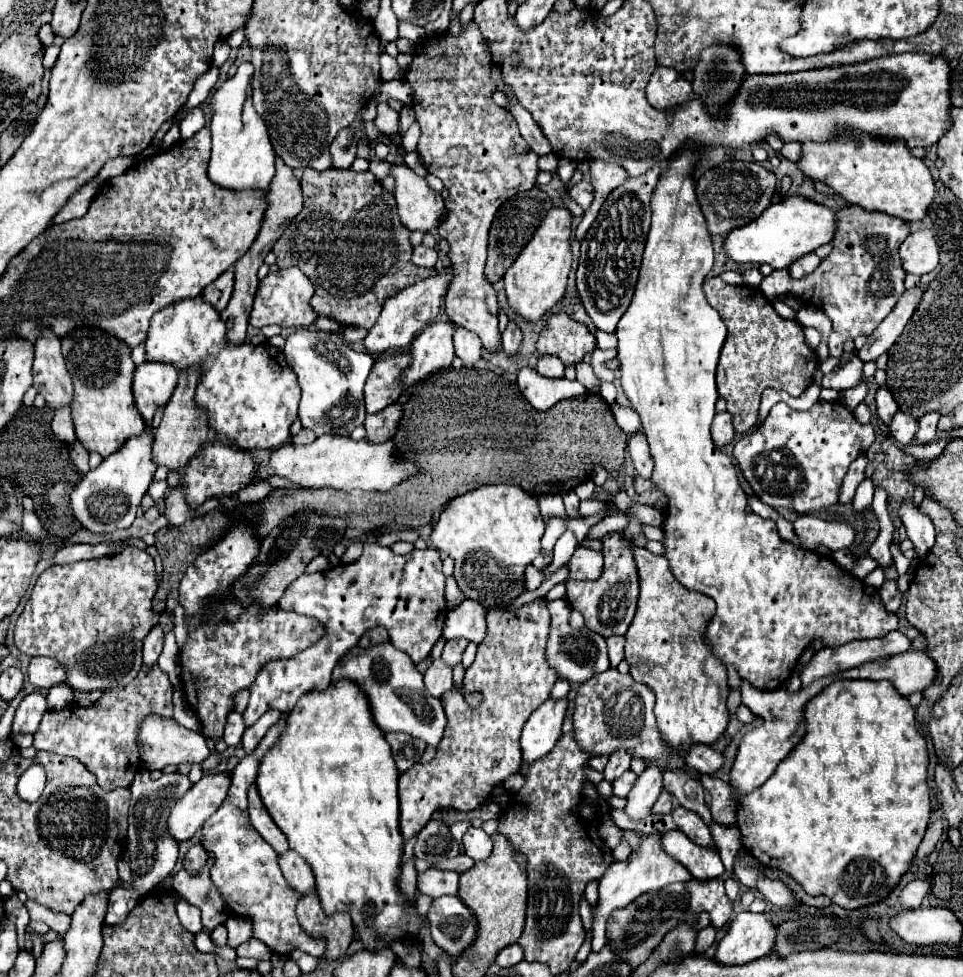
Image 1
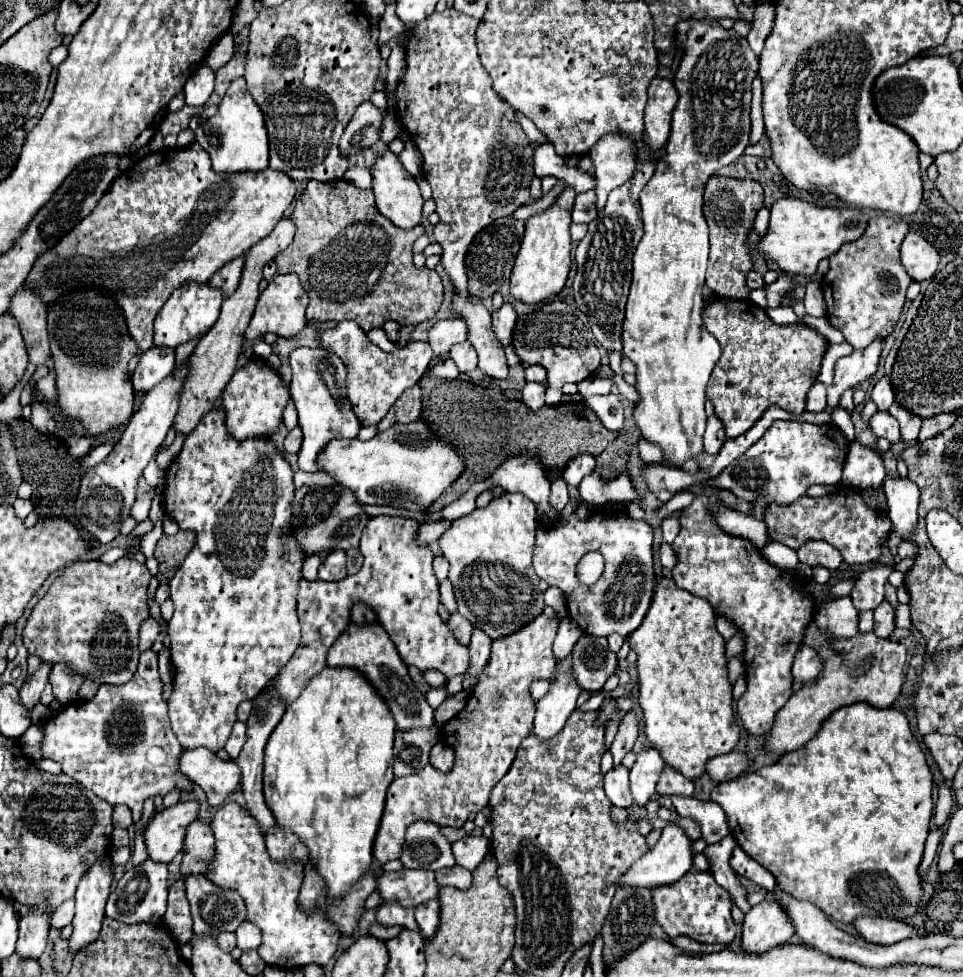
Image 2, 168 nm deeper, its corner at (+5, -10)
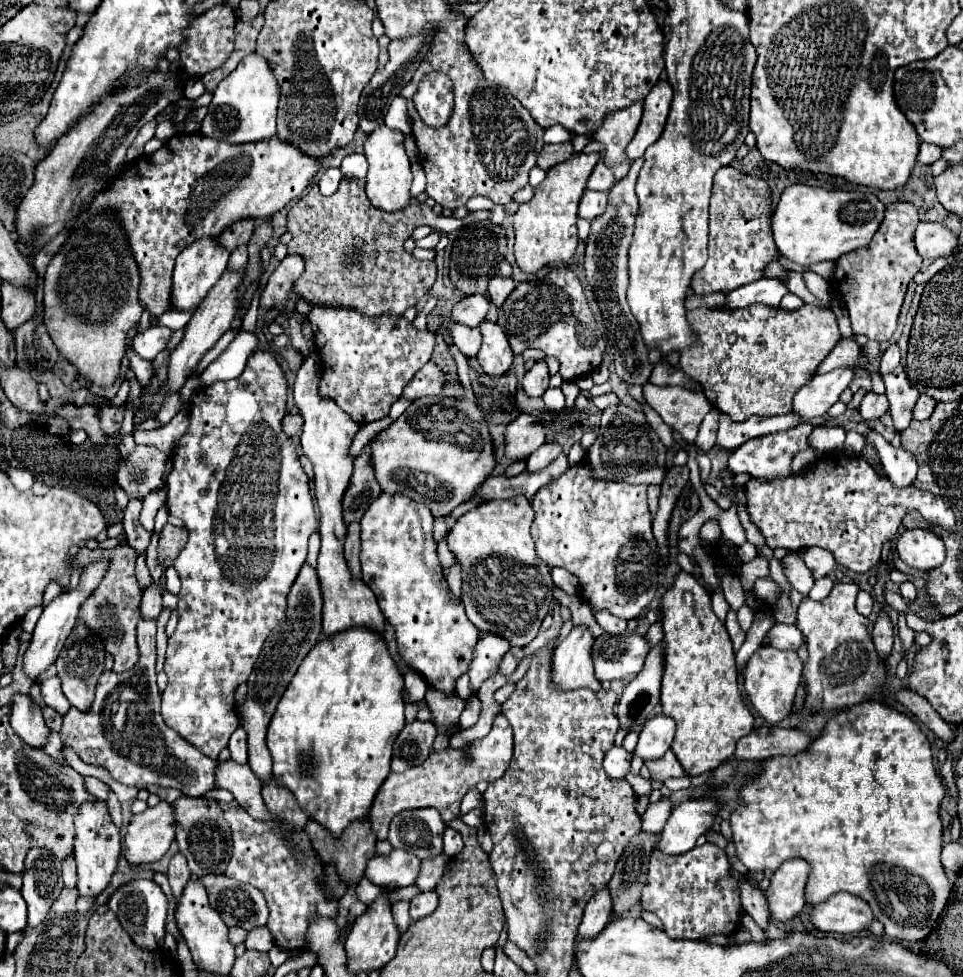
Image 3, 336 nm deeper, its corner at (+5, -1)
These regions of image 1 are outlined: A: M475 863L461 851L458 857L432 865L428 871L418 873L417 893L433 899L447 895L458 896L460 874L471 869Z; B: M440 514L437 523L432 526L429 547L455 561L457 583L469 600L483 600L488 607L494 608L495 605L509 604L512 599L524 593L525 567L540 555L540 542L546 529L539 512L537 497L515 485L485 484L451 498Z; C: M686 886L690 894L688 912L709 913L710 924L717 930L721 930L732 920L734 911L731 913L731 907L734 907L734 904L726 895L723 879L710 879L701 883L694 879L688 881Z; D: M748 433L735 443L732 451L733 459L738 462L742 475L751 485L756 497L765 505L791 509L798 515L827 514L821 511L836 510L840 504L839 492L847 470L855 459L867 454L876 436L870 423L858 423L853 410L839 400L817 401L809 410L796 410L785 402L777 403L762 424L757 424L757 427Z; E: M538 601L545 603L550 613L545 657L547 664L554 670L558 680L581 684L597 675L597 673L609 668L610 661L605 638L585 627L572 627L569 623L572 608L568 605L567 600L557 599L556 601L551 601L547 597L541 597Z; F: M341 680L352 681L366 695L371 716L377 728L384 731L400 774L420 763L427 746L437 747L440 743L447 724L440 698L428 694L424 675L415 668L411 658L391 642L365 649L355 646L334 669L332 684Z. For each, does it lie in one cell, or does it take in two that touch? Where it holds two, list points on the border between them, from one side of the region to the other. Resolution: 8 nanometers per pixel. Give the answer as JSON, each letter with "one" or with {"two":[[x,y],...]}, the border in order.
{"A":{"two":[[432,868],[455,870],[460,873]]},"B":"one","C":"one","D":"one","E":"one","F":{"two":[[385,733],[390,731],[405,732],[414,738],[423,740],[428,745]]}}

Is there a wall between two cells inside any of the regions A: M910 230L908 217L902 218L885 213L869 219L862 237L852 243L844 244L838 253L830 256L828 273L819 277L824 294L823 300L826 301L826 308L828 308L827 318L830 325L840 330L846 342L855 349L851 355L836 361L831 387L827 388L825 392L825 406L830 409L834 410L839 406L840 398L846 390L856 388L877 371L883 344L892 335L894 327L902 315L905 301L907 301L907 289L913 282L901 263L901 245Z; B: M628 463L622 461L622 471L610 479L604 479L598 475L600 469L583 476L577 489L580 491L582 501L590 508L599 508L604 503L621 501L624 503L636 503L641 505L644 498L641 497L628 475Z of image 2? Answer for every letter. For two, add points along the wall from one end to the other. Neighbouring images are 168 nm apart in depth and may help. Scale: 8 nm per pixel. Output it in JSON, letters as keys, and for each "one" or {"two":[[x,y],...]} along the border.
{"A":{"two":[[884,341],[881,338],[875,338],[864,348],[855,350]]},"B":"one"}

